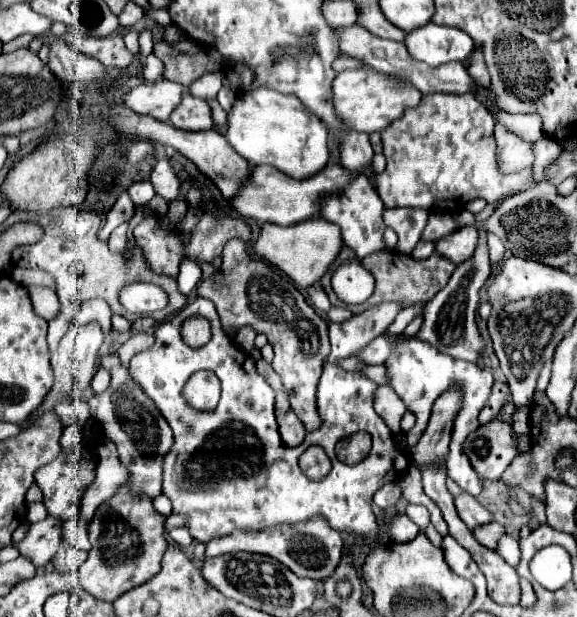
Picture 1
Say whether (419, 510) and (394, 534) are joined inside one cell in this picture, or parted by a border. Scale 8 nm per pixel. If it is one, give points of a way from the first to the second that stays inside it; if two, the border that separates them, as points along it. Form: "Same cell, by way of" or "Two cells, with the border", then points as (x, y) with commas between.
Two cells, with the border (405, 514), (407, 514), (420, 527), (421, 531)

